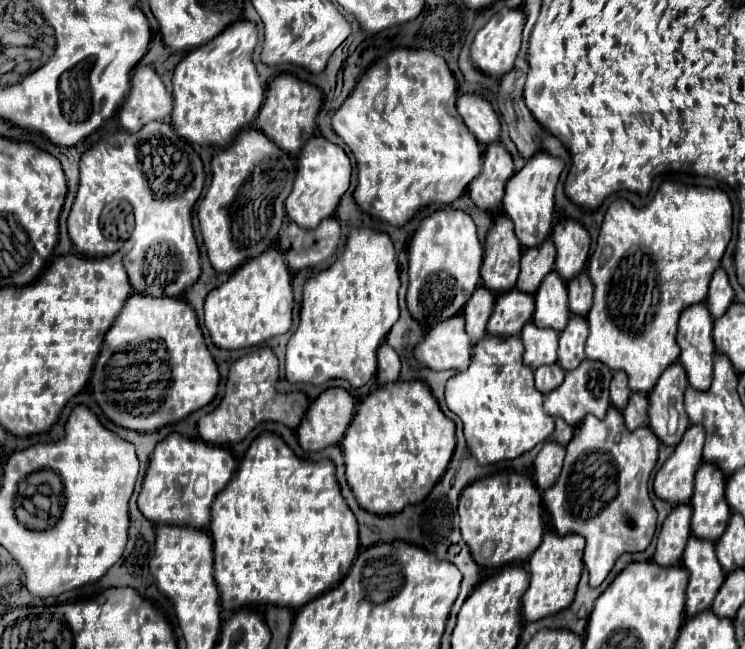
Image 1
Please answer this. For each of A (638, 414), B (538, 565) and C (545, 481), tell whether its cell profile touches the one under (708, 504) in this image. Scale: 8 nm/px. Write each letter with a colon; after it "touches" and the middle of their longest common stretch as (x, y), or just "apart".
A: apart
B: apart
C: apart

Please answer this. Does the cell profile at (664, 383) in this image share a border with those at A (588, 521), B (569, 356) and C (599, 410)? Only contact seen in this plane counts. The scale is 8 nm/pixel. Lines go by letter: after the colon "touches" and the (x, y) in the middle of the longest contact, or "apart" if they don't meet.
A: touches (654, 434)
B: apart
C: apart

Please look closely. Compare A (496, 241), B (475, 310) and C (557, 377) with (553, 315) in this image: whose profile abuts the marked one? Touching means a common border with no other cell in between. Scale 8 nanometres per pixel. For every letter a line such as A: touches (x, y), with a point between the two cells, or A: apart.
A: apart
B: apart
C: apart

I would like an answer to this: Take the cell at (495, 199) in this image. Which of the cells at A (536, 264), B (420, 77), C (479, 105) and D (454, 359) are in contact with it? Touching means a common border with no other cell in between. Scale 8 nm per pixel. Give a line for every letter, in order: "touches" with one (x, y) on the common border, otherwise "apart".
A: apart
B: touches (479, 172)
C: touches (491, 143)
D: apart

